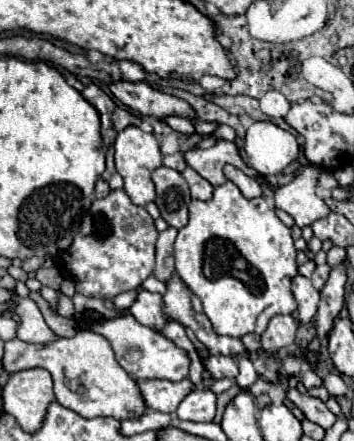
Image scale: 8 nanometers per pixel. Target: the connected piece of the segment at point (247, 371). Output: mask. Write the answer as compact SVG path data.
M237 359L237 365L239 365L239 375L235 379L237 385L241 385L241 387L253 385L257 381L257 377L259 377L255 367L253 367L253 363L249 359Z

